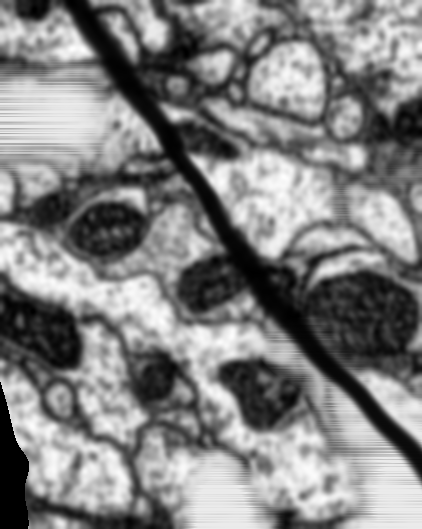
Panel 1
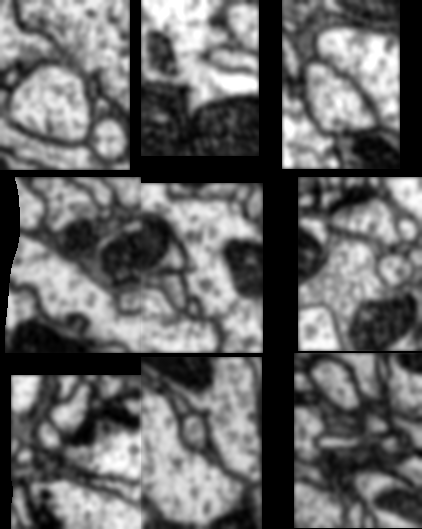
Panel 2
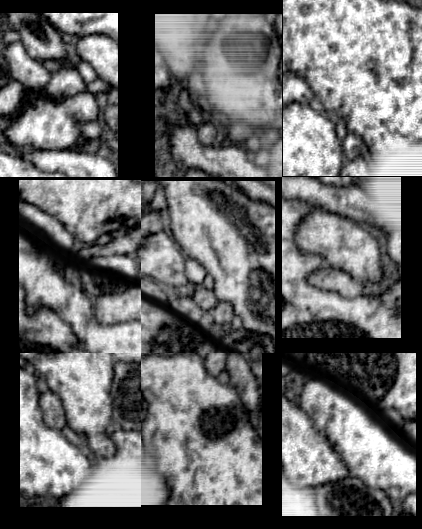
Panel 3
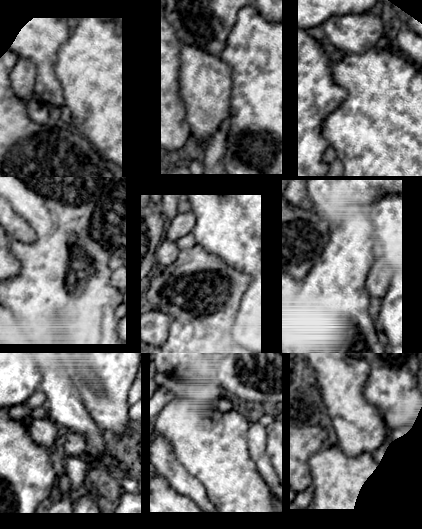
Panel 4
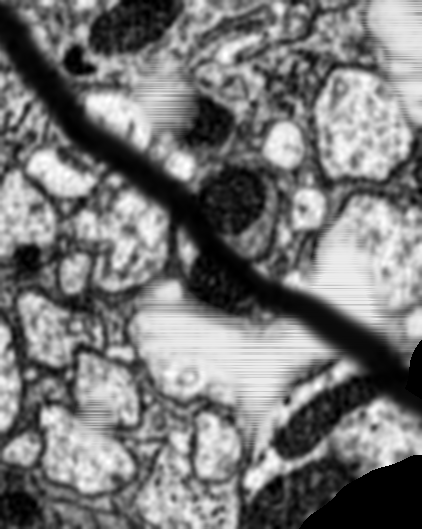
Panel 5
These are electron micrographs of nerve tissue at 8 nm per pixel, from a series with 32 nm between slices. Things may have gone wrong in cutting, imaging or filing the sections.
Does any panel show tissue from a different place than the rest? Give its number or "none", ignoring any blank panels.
5

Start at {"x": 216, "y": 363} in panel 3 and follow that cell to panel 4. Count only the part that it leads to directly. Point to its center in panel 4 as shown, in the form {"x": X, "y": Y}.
{"x": 178, "y": 222}

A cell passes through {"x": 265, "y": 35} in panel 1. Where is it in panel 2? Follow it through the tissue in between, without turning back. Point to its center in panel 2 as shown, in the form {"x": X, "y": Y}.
{"x": 12, "y": 77}

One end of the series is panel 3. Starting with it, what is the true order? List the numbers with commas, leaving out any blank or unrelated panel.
3, 4, 2, 1

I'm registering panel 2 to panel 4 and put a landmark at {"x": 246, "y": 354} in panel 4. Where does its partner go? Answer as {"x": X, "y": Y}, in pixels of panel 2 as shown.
{"x": 310, "y": 255}

